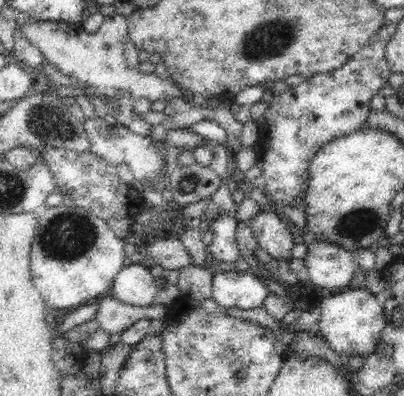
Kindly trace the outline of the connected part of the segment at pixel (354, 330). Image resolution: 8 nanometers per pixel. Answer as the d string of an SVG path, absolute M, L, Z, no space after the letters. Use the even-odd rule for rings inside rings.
M350 288L321 300L319 306L321 315L319 320L319 334L330 344L334 352L347 356L367 356L374 352L380 334L387 322L385 308L381 297L370 293L368 289Z

